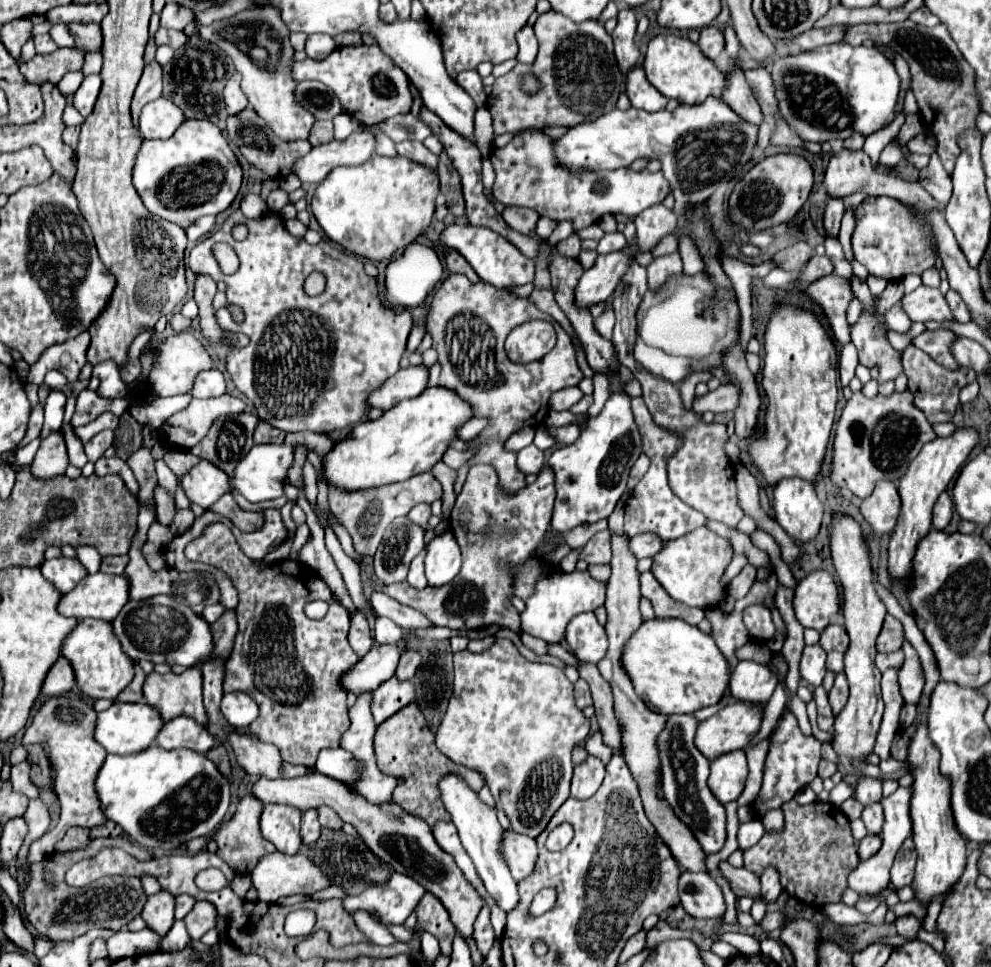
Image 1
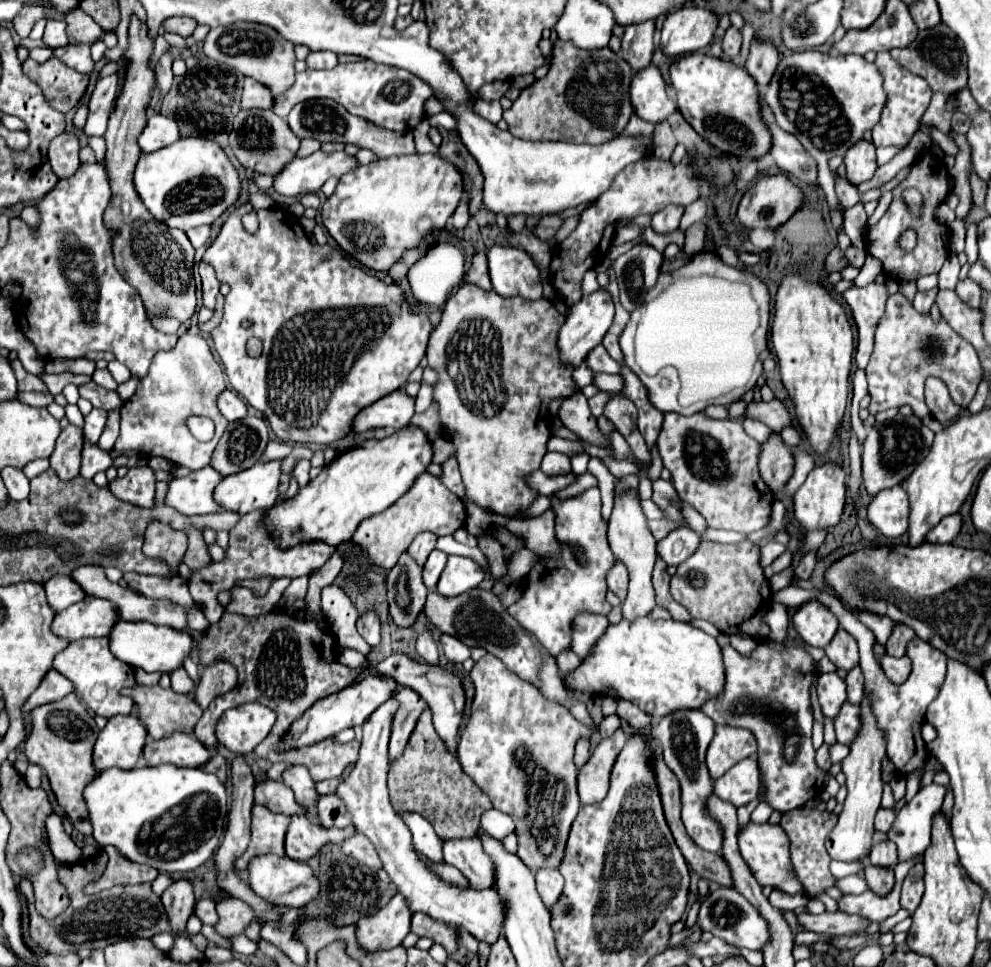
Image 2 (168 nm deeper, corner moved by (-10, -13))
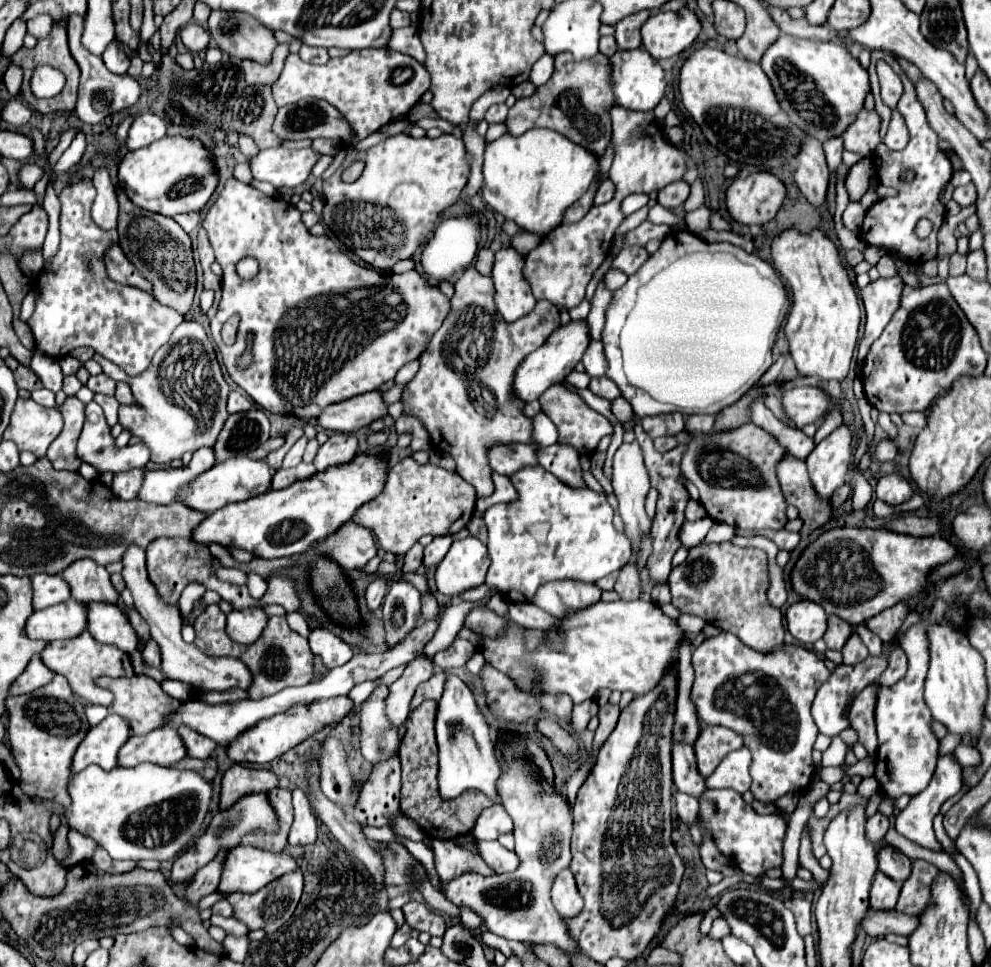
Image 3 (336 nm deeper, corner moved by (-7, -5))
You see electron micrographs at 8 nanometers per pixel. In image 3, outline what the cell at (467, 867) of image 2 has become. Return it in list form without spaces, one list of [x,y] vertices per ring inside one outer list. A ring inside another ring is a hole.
[[[471,834],[467,836],[461,836],[455,840],[457,844],[465,844],[465,842],[473,842],[477,846],[477,850],[481,852],[481,858],[493,868],[497,870],[499,874],[501,872],[513,872],[517,870],[519,866],[519,856],[507,848],[503,848],[497,840],[491,840],[491,842],[481,842],[477,838],[473,838]]]

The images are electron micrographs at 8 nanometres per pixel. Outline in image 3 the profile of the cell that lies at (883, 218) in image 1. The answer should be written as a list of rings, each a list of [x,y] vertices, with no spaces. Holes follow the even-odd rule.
[[[873,50],[871,52],[871,66],[869,66],[869,80],[871,80],[871,88],[873,88],[873,94],[875,94],[875,108],[879,110],[879,114],[883,118],[883,122],[881,122],[881,138],[887,134],[887,126],[889,126],[889,120],[891,120],[891,108],[885,106],[881,102],[881,96],[879,96],[879,80],[877,80],[877,72],[875,72],[875,64],[879,60],[887,60],[887,64],[899,74],[899,78],[903,82],[903,96],[901,96],[897,108],[903,114],[905,122],[907,122],[911,140],[905,146],[905,150],[897,150],[897,152],[889,150],[883,142],[875,148],[875,158],[873,158],[875,160],[875,164],[873,164],[875,174],[879,176],[881,184],[895,188],[897,196],[883,198],[883,200],[875,202],[867,210],[863,226],[861,226],[861,238],[871,246],[879,246],[883,250],[897,252],[897,254],[905,256],[907,262],[911,262],[911,264],[923,264],[923,262],[933,260],[937,256],[937,232],[939,232],[939,228],[941,228],[941,224],[945,220],[945,206],[939,202],[939,192],[951,180],[953,168],[951,168],[951,160],[947,158],[947,154],[937,148],[939,138],[937,138],[935,130],[929,126],[929,122],[927,122],[925,110],[923,110],[923,106],[919,104],[919,100],[915,96],[915,86],[911,84],[911,80],[905,76],[905,72],[901,70],[901,66],[893,58],[893,54]],[[909,168],[915,170],[915,180],[911,184],[905,184],[905,182],[901,182],[901,172],[909,170]],[[921,218],[929,218],[933,222],[933,232],[925,240],[919,240],[915,236],[915,232],[913,232]]]

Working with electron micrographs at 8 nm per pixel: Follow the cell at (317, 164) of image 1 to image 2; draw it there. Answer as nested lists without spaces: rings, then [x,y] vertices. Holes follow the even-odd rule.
[[[314,152],[306,158],[294,158],[286,170],[274,178],[276,192],[284,196],[316,194],[328,178],[342,178],[358,168],[356,156],[342,152]]]

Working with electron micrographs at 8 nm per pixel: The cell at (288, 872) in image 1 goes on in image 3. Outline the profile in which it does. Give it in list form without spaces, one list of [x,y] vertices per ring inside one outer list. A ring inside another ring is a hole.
[[[237,846],[223,860],[219,890],[225,894],[257,892],[273,882],[273,878],[281,878],[281,874],[295,868],[297,862],[285,852],[273,854],[255,846]]]

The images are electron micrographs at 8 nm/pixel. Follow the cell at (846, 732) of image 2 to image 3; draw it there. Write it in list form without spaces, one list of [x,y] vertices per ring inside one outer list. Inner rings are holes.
[[[867,686],[849,708],[851,728],[859,732],[859,742],[867,748],[871,756],[877,752],[877,734],[875,734],[875,704],[877,704],[877,686]]]

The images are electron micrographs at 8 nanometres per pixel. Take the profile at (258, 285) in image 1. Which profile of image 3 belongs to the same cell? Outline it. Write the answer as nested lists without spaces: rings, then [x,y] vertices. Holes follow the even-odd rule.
[[[235,178],[227,180],[223,192],[219,194],[219,198],[213,202],[213,206],[209,208],[205,220],[203,220],[203,226],[209,234],[209,240],[213,244],[213,250],[215,250],[215,258],[217,262],[221,264],[223,268],[223,298],[219,302],[219,310],[215,314],[215,318],[211,320],[211,334],[213,334],[213,340],[217,342],[221,354],[223,354],[223,364],[231,376],[231,380],[235,384],[239,384],[261,408],[273,412],[273,414],[295,414],[297,418],[317,418],[317,414],[321,414],[321,410],[333,402],[341,402],[341,400],[347,400],[347,398],[353,398],[357,394],[363,394],[363,392],[371,392],[371,390],[377,390],[381,384],[385,384],[387,380],[393,380],[395,374],[399,372],[401,366],[405,366],[407,362],[411,360],[417,360],[421,356],[421,352],[427,348],[431,336],[441,328],[445,316],[449,314],[449,298],[439,290],[439,286],[431,286],[419,272],[405,272],[405,274],[393,274],[393,272],[379,272],[379,270],[373,270],[373,268],[367,268],[367,266],[359,266],[357,262],[353,262],[345,252],[341,252],[335,242],[327,236],[313,236],[305,224],[301,222],[301,212],[291,206],[289,202],[283,202],[279,198],[273,198],[273,196],[265,196],[261,194],[259,190],[255,190],[253,186],[249,184],[243,184]],[[241,258],[255,258],[259,262],[259,272],[255,278],[251,280],[243,280],[235,266]],[[233,314],[239,314],[239,332],[237,332],[237,342],[227,346],[223,344],[221,340],[221,326],[229,320],[229,316]],[[253,334],[253,364],[251,368],[247,370],[239,370],[237,368],[237,358],[245,352],[245,346],[247,346],[247,336]]]

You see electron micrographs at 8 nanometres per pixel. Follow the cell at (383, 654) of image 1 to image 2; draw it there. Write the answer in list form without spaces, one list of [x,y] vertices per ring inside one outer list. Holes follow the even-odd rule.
[[[368,674],[360,682],[348,686],[336,694],[330,694],[328,698],[322,698],[310,710],[306,710],[306,714],[298,722],[292,724],[290,734],[286,734],[286,738],[282,740],[282,748],[310,746],[332,734],[338,734],[344,728],[360,726],[364,720],[368,720],[368,716],[376,710],[376,706],[382,706],[388,698],[392,698],[396,686],[398,686],[396,680],[388,674]]]

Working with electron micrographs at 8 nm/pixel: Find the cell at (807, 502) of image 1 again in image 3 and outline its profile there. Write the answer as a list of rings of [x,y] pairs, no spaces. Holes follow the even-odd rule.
[[[841,424],[807,456],[805,462],[811,482],[823,498],[833,496],[833,492],[845,482],[845,474],[851,466],[851,442],[853,430],[847,424]]]

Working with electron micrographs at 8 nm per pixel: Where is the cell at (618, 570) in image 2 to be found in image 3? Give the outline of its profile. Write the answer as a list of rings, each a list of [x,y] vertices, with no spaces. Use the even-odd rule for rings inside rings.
[[[627,564],[625,568],[621,568],[615,592],[621,596],[621,600],[637,600],[641,596],[641,578],[635,566]]]

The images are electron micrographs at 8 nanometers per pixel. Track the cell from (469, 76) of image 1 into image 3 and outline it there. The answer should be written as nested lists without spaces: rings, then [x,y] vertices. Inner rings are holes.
[[[495,104],[495,106],[491,106],[489,110],[487,110],[487,114],[485,114],[485,120],[489,122],[489,124],[497,124],[497,122],[503,122],[505,118],[507,118],[507,104]]]

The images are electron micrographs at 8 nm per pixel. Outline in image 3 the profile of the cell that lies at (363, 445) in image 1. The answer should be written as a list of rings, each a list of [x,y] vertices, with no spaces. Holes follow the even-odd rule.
[[[357,454],[349,464],[345,466],[335,466],[329,468],[327,472],[317,472],[315,476],[307,480],[297,480],[291,486],[283,490],[267,490],[265,494],[257,498],[249,498],[241,504],[233,506],[223,506],[221,510],[209,514],[191,534],[191,540],[195,544],[201,544],[209,548],[211,544],[221,544],[225,548],[235,546],[241,550],[247,550],[255,554],[257,558],[283,558],[283,556],[293,556],[309,550],[313,542],[323,540],[325,536],[331,536],[337,528],[341,528],[345,522],[351,520],[351,516],[365,504],[369,498],[375,498],[383,490],[383,482],[387,478],[387,464],[383,458],[373,458],[373,456],[363,456]]]

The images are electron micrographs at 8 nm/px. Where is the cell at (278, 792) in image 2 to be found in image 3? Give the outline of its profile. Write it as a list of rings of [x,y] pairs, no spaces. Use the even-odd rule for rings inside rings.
[[[233,764],[229,770],[225,770],[221,780],[221,796],[219,796],[219,808],[229,808],[241,794],[257,792],[257,790],[271,790],[277,786],[277,776],[269,770],[253,770],[245,768],[241,764]]]

